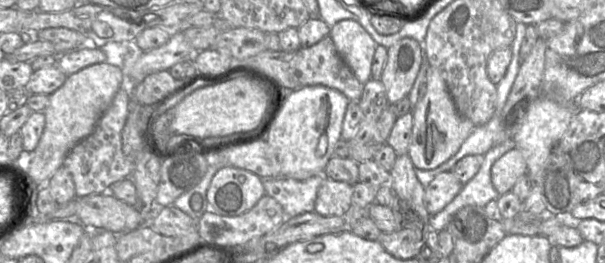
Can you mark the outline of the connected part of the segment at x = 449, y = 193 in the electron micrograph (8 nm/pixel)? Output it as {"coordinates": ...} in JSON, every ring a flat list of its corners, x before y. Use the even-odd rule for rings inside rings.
{"coordinates":[[452,171,441,172,424,187,424,201,430,215,441,211,460,192,463,185]]}

